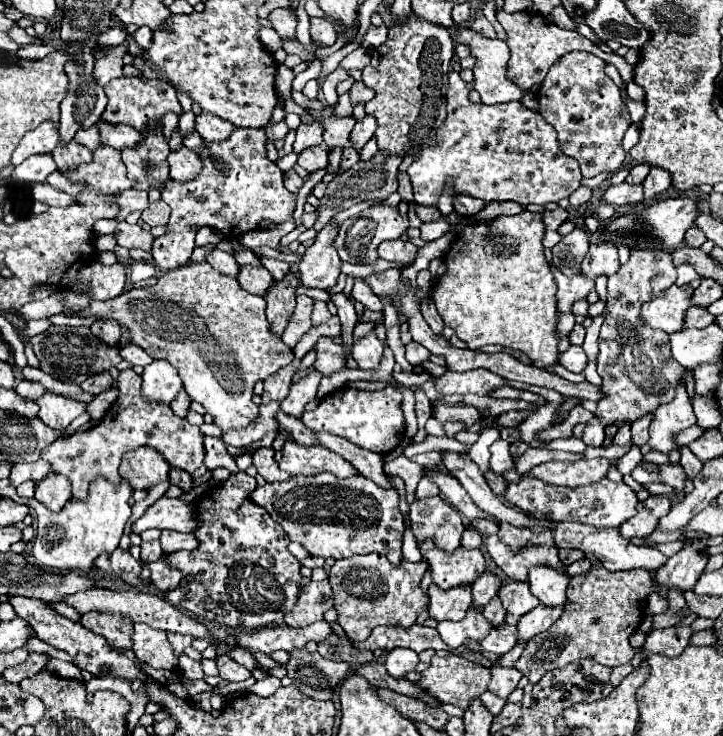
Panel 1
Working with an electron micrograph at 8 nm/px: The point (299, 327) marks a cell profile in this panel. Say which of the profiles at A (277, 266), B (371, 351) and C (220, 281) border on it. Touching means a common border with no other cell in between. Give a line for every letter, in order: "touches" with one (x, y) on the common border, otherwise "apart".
A: apart
B: apart
C: touches (286, 343)

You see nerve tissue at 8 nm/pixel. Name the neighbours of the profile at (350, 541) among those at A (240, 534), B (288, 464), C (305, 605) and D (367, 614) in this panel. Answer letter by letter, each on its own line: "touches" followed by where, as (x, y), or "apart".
A: touches (270, 515)
B: touches (325, 472)
C: apart
D: touches (373, 552)

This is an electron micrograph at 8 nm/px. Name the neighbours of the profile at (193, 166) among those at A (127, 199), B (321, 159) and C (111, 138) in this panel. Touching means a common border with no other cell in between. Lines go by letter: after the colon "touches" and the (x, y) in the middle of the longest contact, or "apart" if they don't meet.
A: apart
B: apart
C: apart

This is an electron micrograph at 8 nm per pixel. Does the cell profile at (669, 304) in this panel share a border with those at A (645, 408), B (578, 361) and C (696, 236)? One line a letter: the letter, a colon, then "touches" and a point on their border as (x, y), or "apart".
A: touches (649, 300)
B: apart
C: apart

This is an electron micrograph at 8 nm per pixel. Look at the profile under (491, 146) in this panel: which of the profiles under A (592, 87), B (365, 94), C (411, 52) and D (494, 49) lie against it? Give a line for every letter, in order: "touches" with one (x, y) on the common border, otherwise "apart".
A: touches (558, 142)
B: apart
C: touches (438, 131)
D: touches (499, 103)

